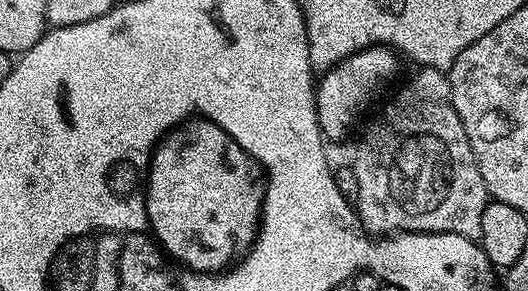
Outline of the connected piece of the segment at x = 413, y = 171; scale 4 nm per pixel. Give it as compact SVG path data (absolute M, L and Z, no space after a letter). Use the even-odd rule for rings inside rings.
M421 67L417 69L417 72L398 89L393 95L393 100L374 117L369 123L369 128L365 131L365 136L361 139L361 144L357 147L357 156L351 159L351 165L355 169L355 178L359 181L359 193L355 200L355 206L357 209L357 216L361 218L361 223L364 225L366 231L378 236L378 237L389 237L394 233L404 233L407 231L426 231L427 233L455 233L456 235L462 235L468 239L477 241L481 238L481 226L483 225L483 209L491 202L491 196L489 191L485 187L485 182L483 181L483 173L479 173L479 165L477 164L477 158L475 153L471 149L471 141L467 137L467 133L463 129L463 121L459 121L459 113L455 113L455 105L453 104L453 98L451 97L451 85L449 84L449 77L446 72L435 69L434 67Z

